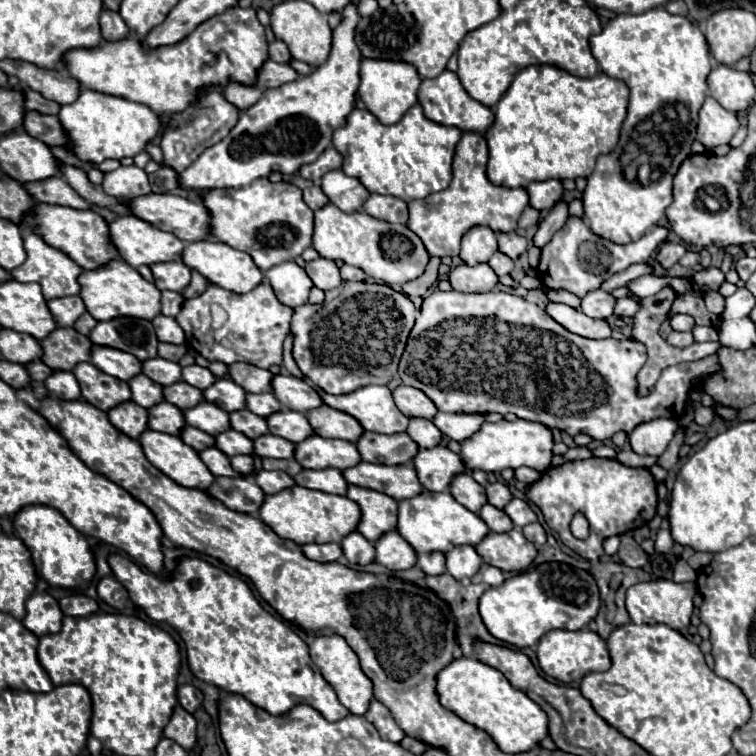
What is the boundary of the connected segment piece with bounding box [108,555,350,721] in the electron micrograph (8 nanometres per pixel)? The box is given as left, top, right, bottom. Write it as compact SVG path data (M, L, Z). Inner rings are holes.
M110 555L108 563L116 579L128 589L132 603L142 607L150 619L168 623L180 633L196 679L220 687L224 693L238 693L270 715L284 715L300 703L314 707L328 721L350 715L318 673L308 655L308 645L288 625L264 611L240 577L202 559L184 559L174 581L162 581L122 555Z

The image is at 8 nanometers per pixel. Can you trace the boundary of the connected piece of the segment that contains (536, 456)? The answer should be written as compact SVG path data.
M516 419L516 421L498 421L498 423L482 423L482 427L470 435L468 439L460 441L460 459L464 463L466 469L474 471L502 471L506 467L518 469L522 465L532 467L536 471L544 471L550 467L552 461L552 433L546 425L542 423L532 423L532 421L524 421L524 419Z

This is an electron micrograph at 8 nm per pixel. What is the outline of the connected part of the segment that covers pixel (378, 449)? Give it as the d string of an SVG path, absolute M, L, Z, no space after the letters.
M364 431L356 441L356 449L362 461L384 463L384 465L408 463L418 453L418 445L408 437L408 433L380 435Z

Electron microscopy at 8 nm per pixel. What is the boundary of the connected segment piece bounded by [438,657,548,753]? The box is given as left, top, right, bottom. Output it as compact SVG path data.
M454 659L438 673L440 703L466 723L486 731L504 753L524 753L548 735L546 713L522 691L514 689L508 679L494 667L478 659Z

